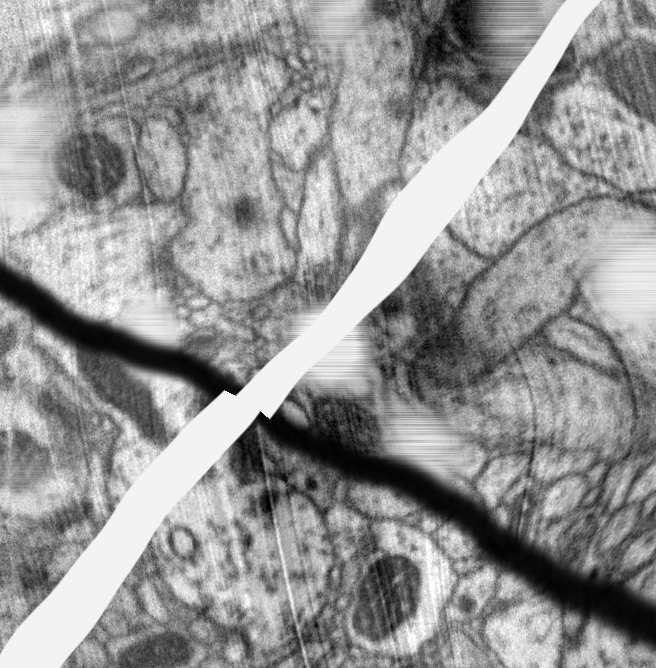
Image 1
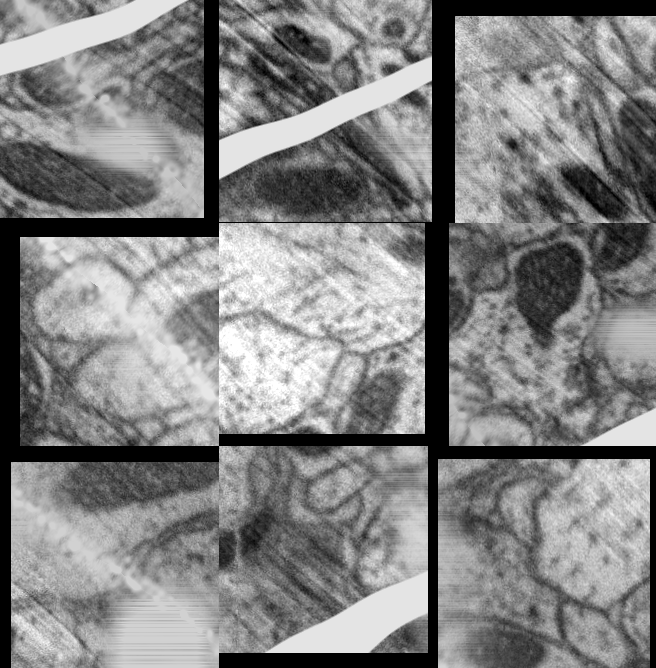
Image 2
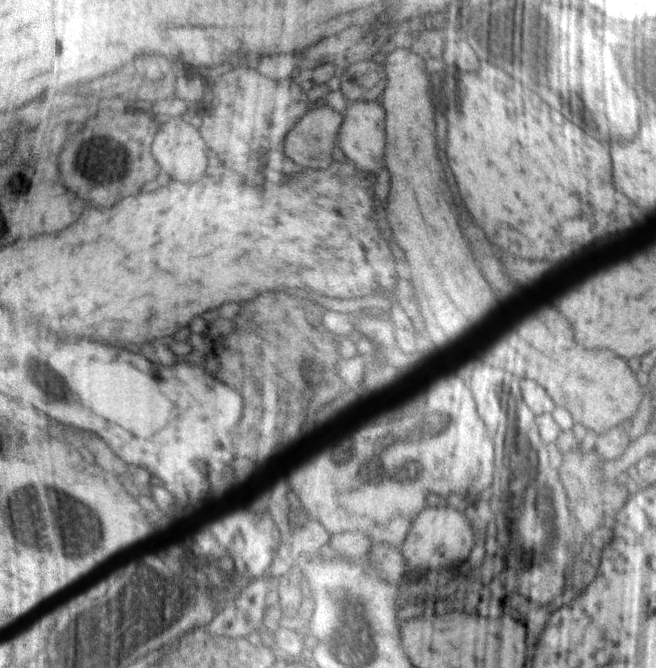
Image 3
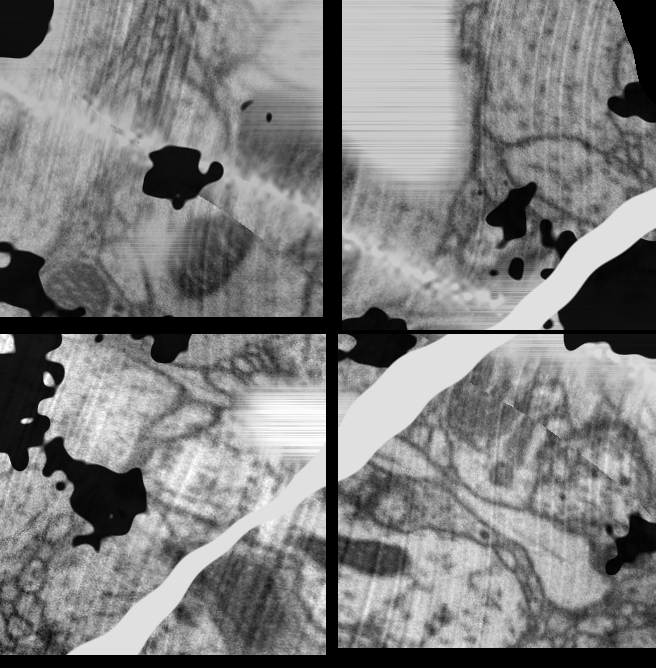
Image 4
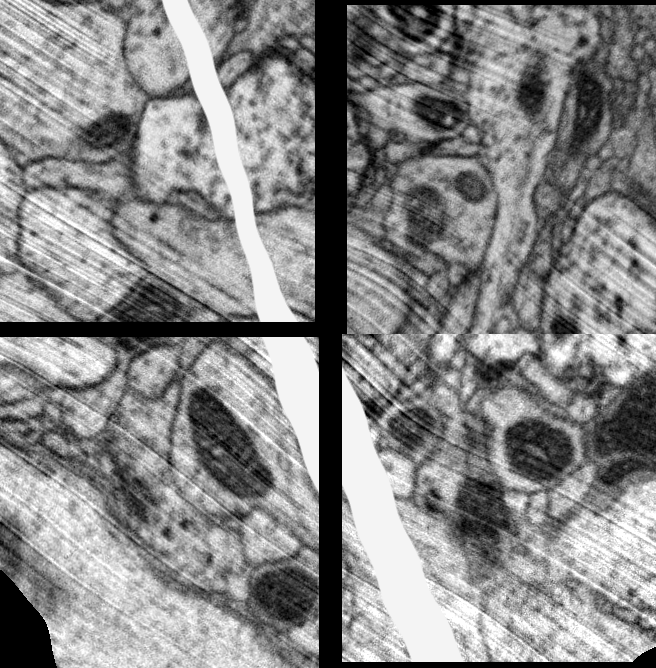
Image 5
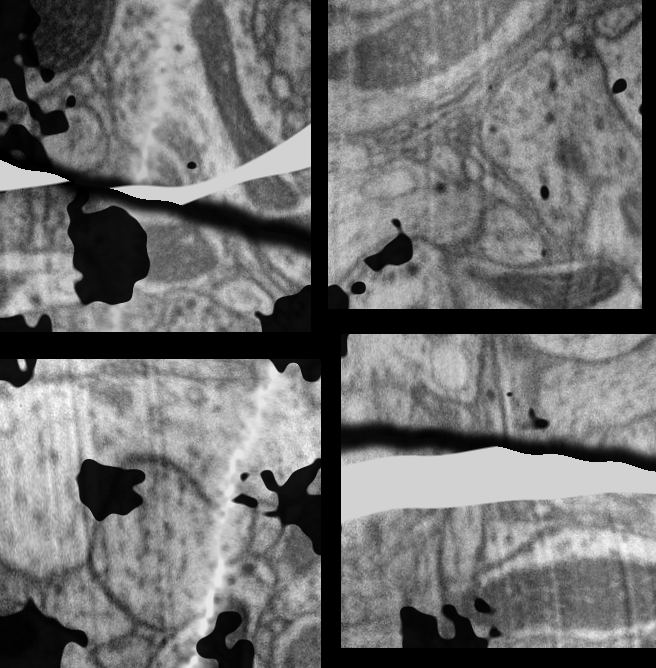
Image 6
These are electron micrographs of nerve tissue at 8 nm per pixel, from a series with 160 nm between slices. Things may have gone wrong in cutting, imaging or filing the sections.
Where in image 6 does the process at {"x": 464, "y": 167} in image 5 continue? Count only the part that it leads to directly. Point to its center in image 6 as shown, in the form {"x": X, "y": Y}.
{"x": 73, "y": 142}

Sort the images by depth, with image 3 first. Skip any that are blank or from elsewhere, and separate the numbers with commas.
3, 1, 4, 5, 2, 6

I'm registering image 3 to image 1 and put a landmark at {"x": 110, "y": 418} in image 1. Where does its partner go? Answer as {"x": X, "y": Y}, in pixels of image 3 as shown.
{"x": 141, "y": 480}

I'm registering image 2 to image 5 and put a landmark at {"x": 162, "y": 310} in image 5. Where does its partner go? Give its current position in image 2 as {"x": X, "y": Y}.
{"x": 612, "y": 653}

